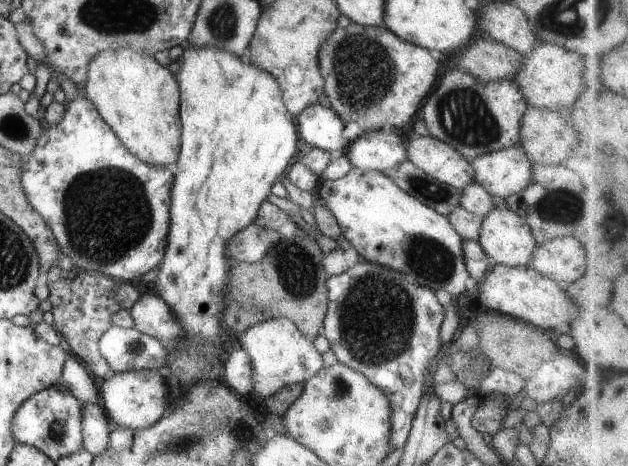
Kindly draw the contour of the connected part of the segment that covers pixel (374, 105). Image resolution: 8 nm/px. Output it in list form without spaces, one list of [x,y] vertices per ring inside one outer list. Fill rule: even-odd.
[[[350,23],[347,27],[337,27],[320,46],[318,66],[324,78],[324,92],[331,108],[345,122],[356,122],[362,129],[375,131],[397,130],[408,126],[424,104],[424,100],[434,90],[440,78],[440,64],[430,50],[416,46],[412,42],[396,36],[384,26],[362,26]]]

